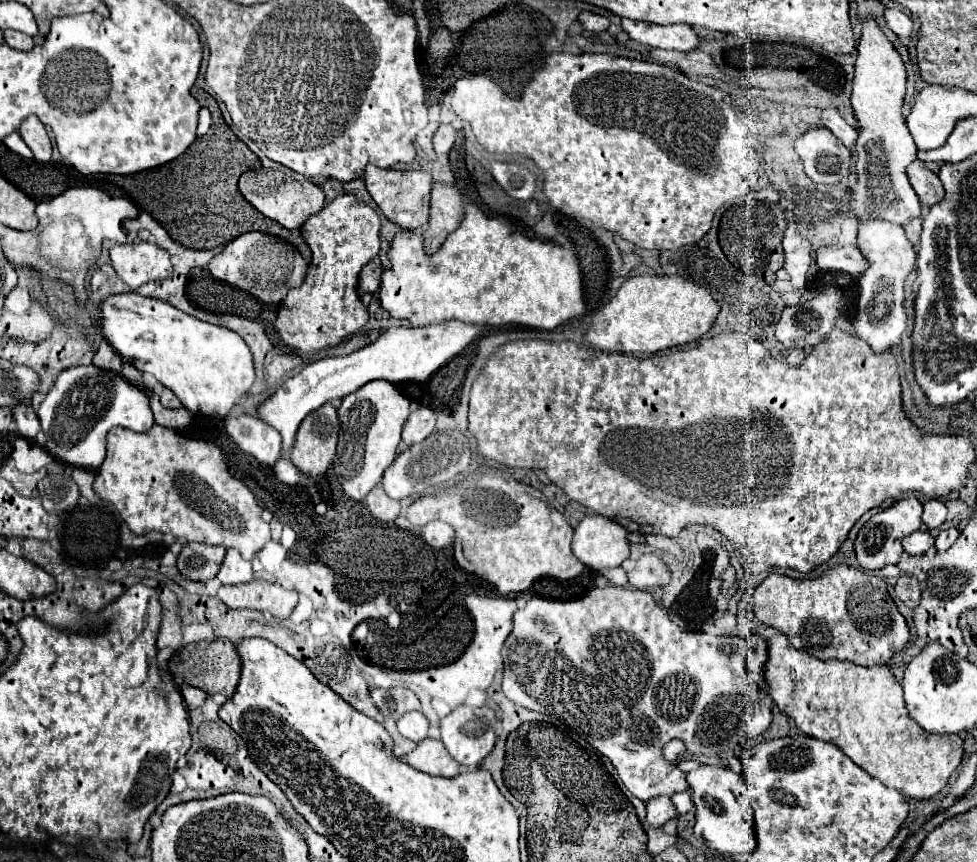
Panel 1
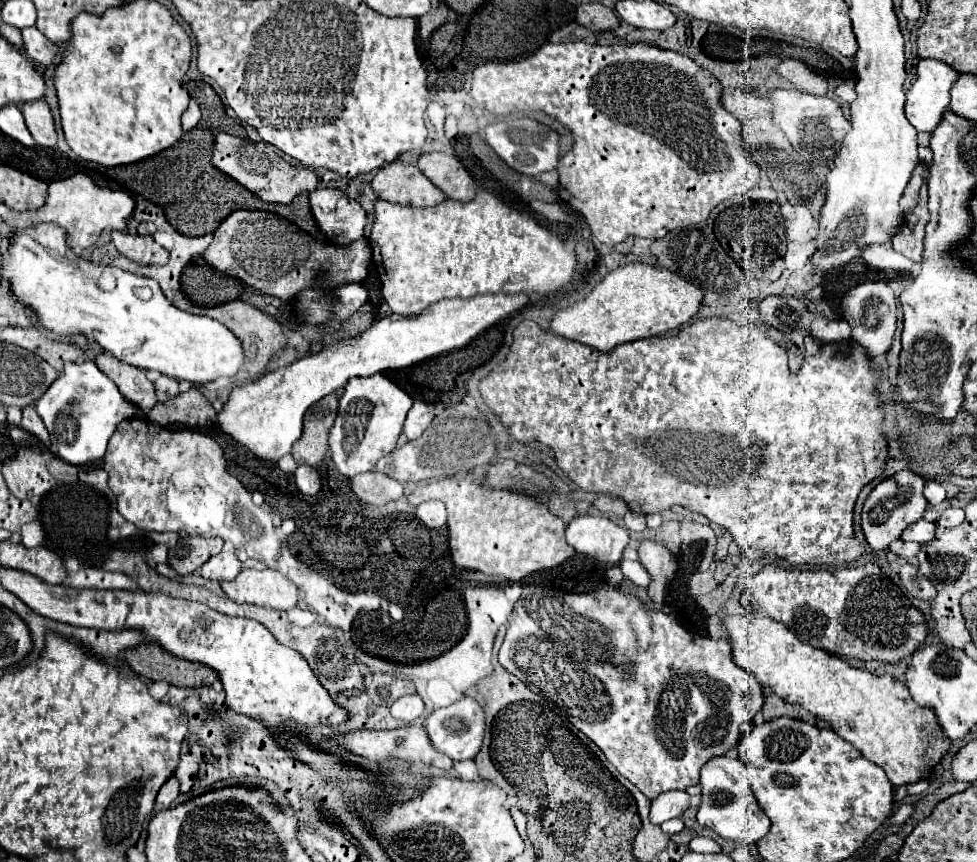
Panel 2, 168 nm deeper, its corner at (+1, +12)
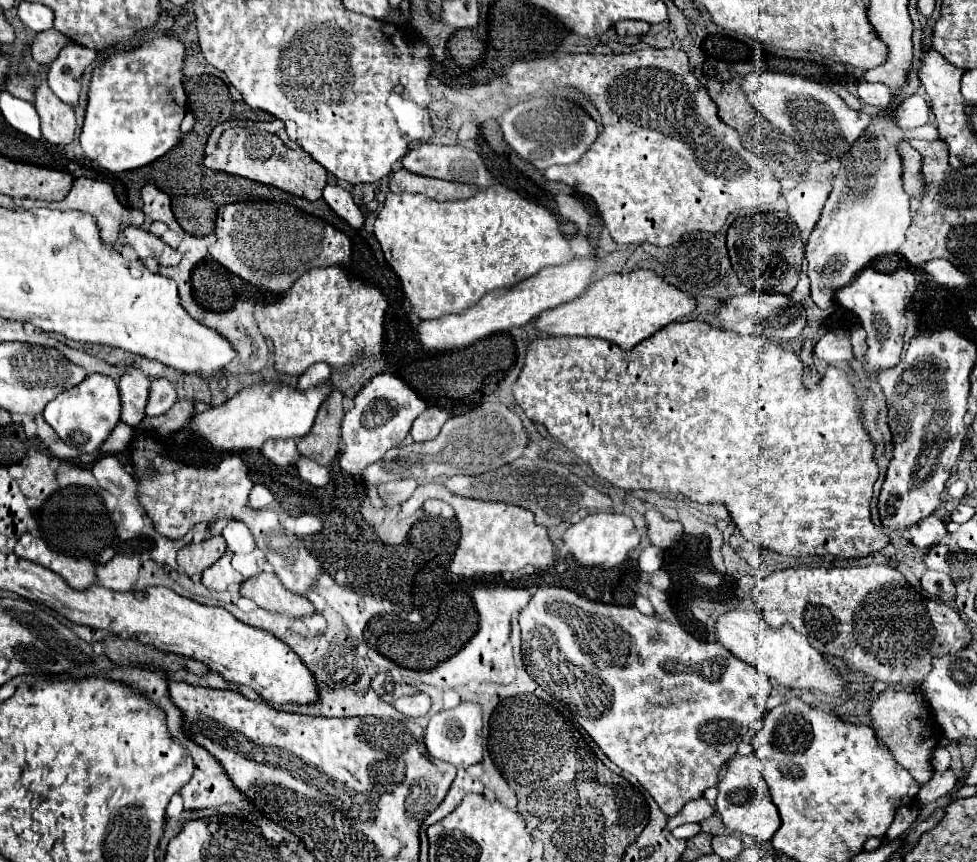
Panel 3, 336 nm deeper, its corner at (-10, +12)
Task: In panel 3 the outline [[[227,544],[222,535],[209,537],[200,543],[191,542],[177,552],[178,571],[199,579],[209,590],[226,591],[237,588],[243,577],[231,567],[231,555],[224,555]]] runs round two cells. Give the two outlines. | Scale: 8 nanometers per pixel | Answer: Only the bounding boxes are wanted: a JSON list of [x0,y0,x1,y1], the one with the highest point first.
[[177,535,227,579],[199,555,243,591]]

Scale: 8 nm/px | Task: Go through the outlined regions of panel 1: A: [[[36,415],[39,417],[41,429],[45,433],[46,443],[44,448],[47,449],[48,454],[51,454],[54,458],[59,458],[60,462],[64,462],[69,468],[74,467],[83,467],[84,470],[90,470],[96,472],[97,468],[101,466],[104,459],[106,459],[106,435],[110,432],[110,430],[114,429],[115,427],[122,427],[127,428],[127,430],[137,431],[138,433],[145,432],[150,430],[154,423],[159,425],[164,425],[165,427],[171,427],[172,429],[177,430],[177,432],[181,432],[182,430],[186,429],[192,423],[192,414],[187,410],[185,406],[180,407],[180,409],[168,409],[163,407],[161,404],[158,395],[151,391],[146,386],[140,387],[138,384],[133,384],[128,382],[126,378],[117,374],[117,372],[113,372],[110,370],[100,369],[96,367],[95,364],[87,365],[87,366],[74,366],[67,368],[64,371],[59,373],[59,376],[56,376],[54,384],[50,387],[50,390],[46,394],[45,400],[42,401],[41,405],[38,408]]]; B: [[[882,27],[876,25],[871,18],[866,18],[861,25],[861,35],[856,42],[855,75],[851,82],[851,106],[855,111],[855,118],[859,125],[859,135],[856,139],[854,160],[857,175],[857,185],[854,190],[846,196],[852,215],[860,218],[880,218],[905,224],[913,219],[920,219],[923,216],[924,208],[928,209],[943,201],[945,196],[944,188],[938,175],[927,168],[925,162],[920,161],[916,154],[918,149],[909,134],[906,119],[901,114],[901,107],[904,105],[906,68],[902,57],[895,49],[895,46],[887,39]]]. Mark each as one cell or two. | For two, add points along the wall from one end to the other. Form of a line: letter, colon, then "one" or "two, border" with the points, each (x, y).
A: two, border (151, 391), (149, 404), (154, 422)
B: two, border (917, 159), (915, 158), (906, 167), (905, 171), (910, 186), (923, 208)

